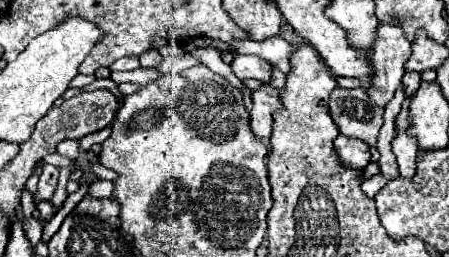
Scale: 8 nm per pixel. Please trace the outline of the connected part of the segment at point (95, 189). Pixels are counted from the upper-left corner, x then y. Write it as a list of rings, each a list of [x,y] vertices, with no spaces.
[[[96,179],[90,185],[90,195],[92,197],[110,197],[114,191],[114,183],[112,181],[104,181],[104,179]]]

